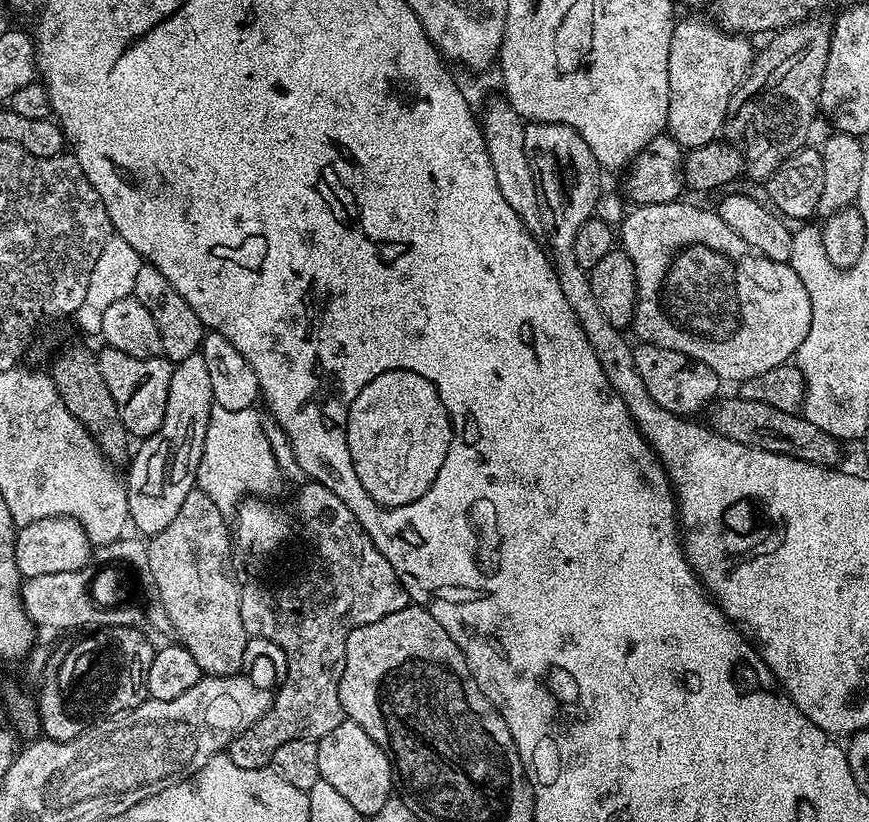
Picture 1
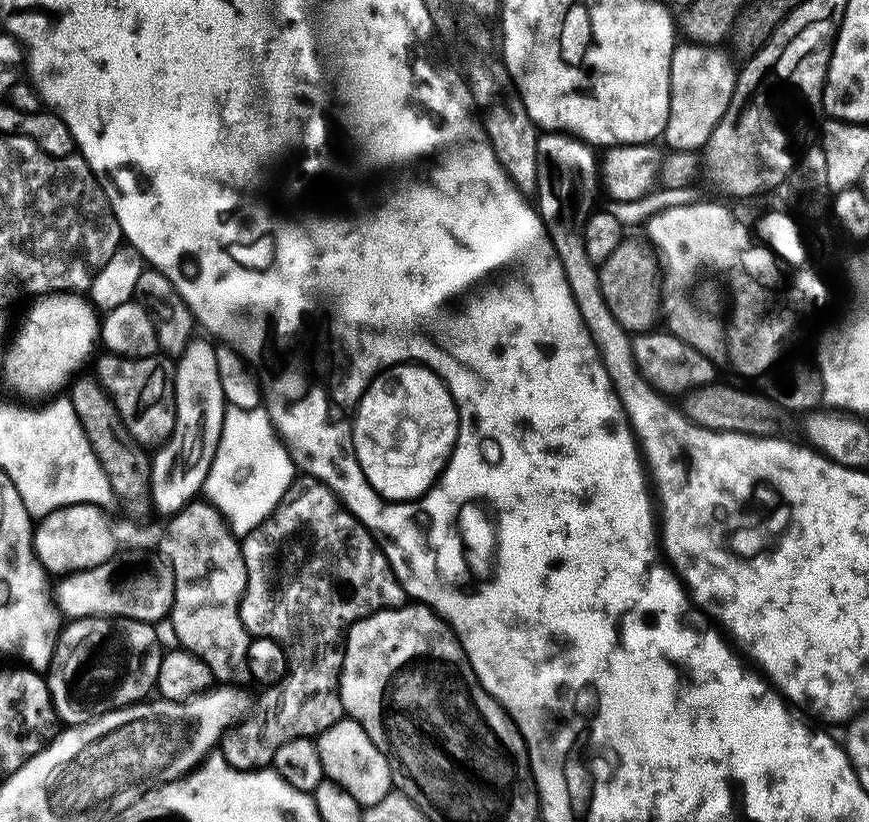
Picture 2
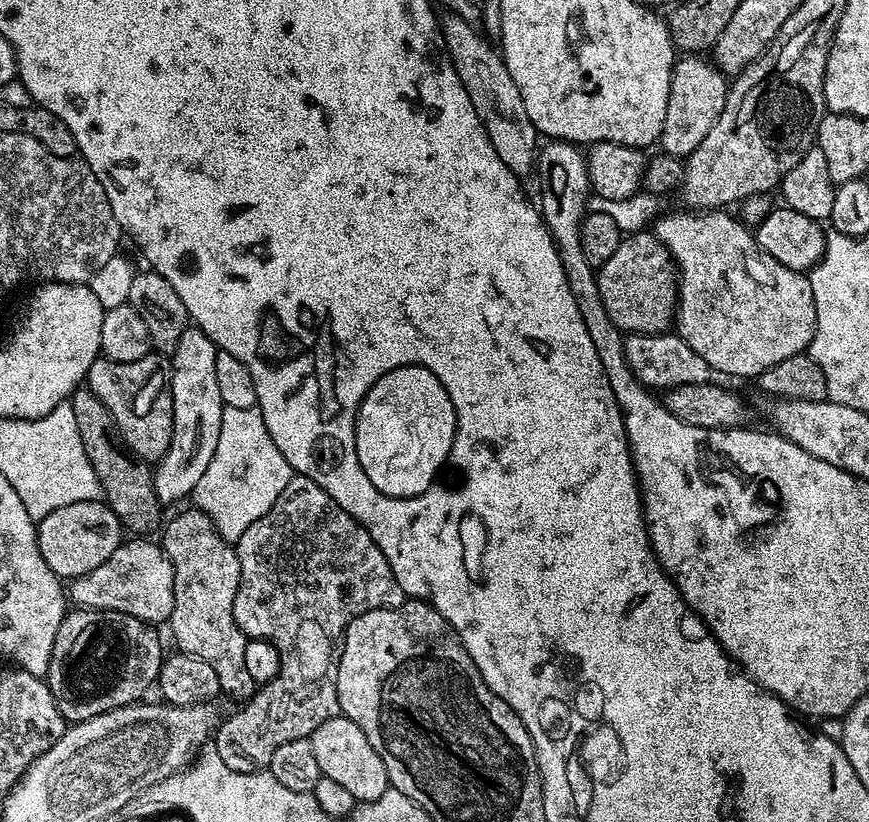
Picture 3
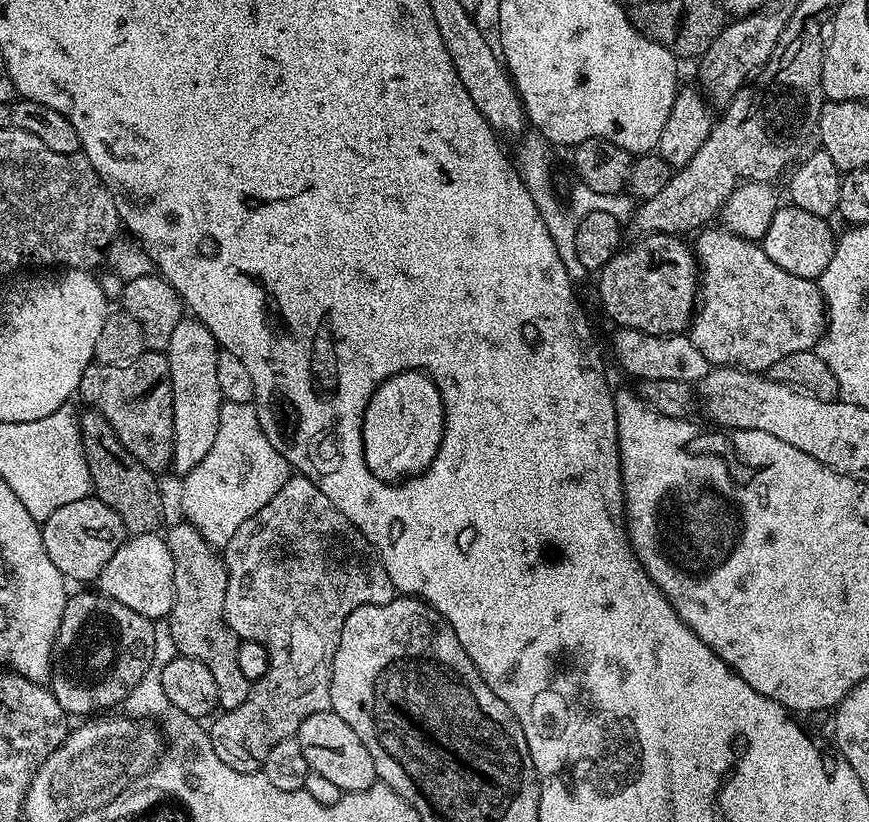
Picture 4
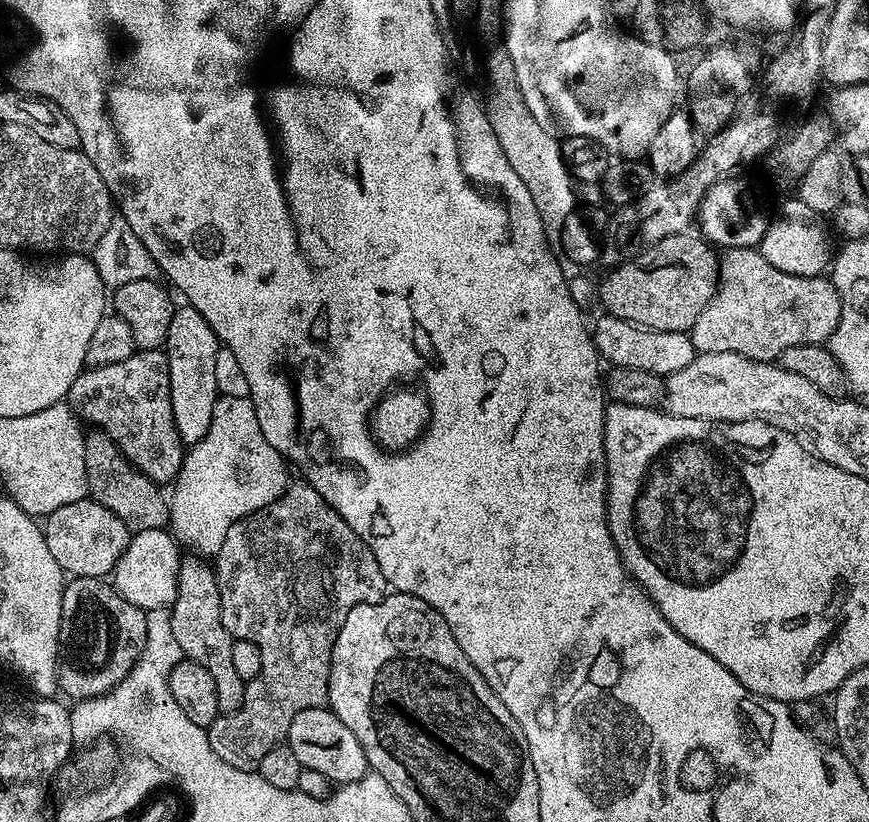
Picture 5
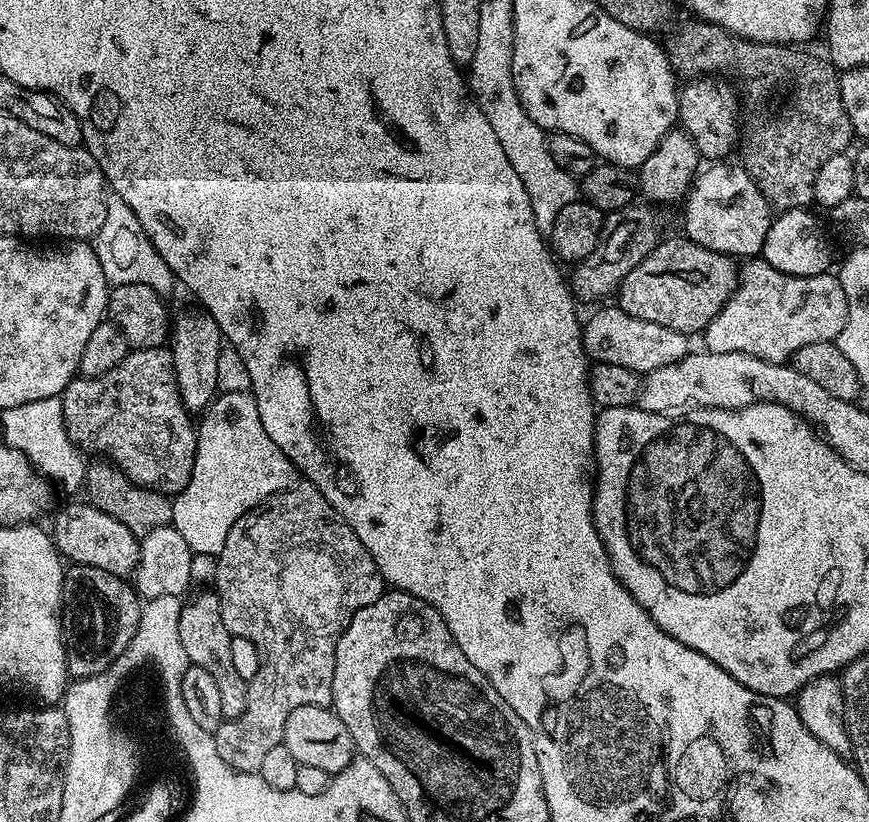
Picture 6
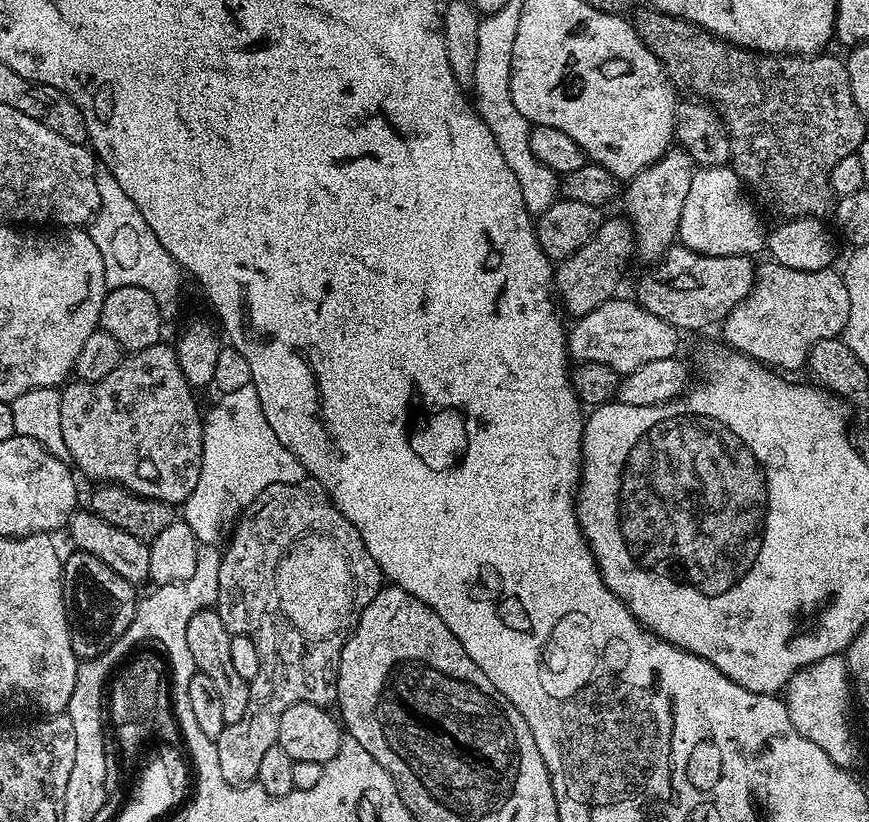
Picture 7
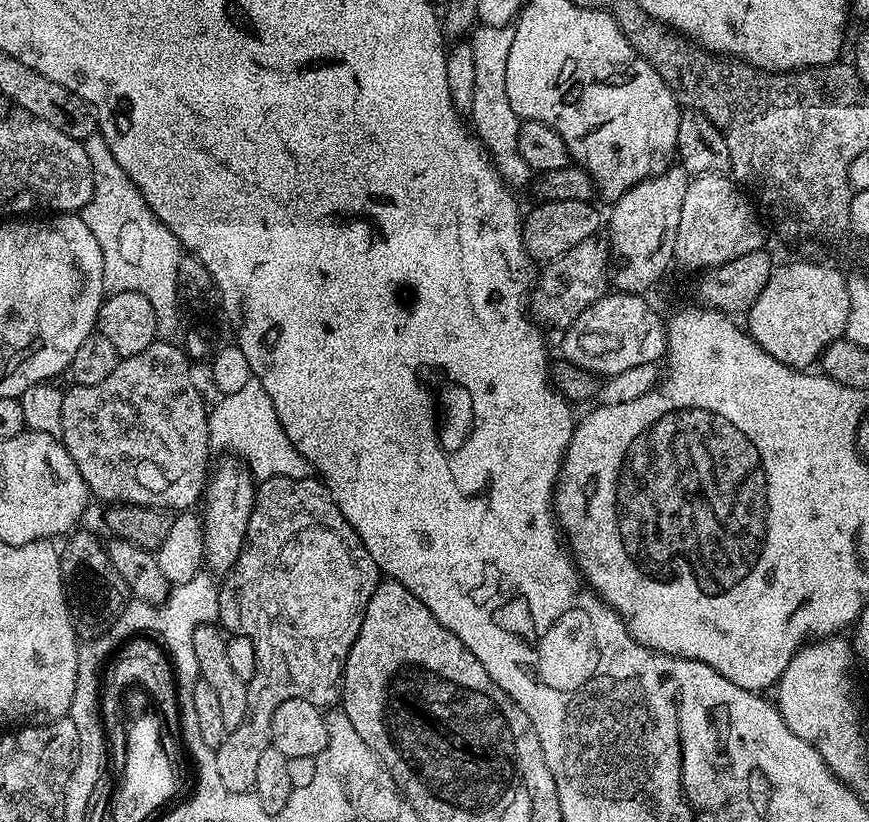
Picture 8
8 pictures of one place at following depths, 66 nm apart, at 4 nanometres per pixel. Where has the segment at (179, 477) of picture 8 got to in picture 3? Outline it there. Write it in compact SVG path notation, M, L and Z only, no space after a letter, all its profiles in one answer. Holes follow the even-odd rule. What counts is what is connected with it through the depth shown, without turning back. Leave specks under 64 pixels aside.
M153 350L134 362L98 358L90 366L86 388L108 407L123 443L139 459L163 460L172 444L172 362L167 355Z

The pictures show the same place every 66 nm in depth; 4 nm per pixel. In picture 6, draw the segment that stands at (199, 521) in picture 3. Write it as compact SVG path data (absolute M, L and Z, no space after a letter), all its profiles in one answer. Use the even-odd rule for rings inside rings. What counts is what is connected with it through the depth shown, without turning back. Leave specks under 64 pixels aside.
M215 591L200 592L193 600L185 599L184 608L179 609L178 635L182 637L182 647L186 649L186 658L191 666L202 666L214 677L218 686L220 701L222 702L222 714L225 720L238 718L242 710L246 710L246 698L248 697L248 681L243 680L236 673L230 654L230 642L232 633L226 630L222 622L222 606Z

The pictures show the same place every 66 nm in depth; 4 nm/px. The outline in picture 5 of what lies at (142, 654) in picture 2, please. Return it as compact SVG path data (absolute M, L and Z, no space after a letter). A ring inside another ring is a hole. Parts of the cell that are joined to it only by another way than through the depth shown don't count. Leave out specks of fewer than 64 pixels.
M73 576L64 585L62 614L60 615L60 651L58 688L69 696L69 701L89 700L106 694L135 666L137 658L146 646L146 618L148 612L134 606L118 594L118 590L107 579L98 576Z

